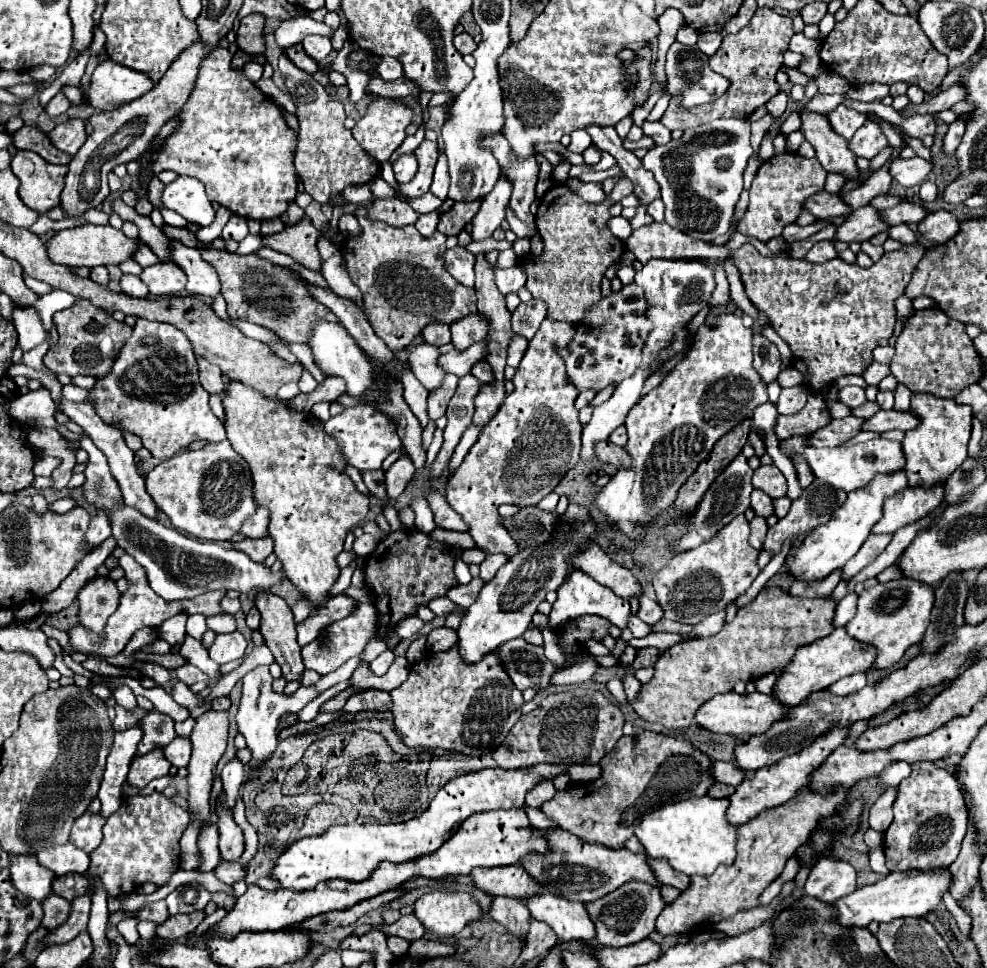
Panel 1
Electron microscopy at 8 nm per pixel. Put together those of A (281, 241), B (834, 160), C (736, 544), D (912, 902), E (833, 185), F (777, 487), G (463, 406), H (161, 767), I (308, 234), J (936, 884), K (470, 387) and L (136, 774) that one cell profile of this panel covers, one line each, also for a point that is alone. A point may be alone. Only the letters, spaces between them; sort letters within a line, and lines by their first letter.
A I
B
C
D J
E
F
G K
H L

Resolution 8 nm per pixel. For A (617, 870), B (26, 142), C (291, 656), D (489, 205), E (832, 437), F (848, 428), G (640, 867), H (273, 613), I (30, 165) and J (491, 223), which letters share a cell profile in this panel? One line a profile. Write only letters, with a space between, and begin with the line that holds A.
A G
B
C H
D J
E F
I

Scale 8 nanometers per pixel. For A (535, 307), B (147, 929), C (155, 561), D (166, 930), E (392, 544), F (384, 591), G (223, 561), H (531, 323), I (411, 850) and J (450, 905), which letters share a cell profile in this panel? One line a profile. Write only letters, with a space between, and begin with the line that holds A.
A H
B
C G
D
E F
I
J

